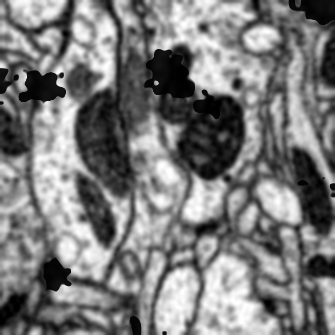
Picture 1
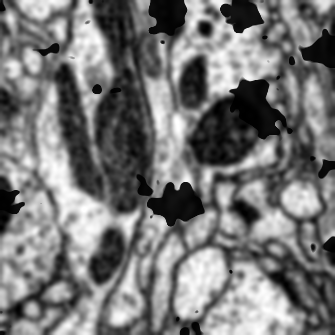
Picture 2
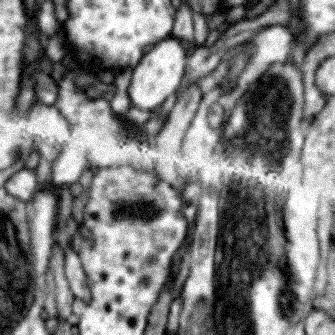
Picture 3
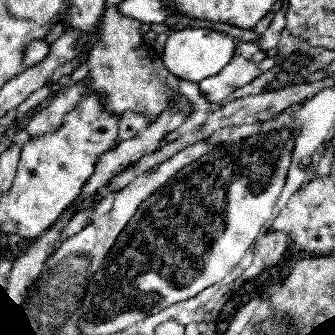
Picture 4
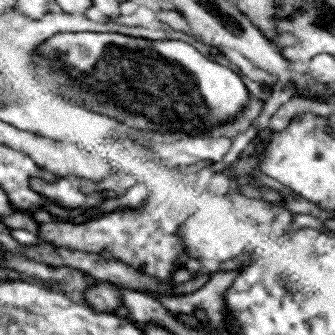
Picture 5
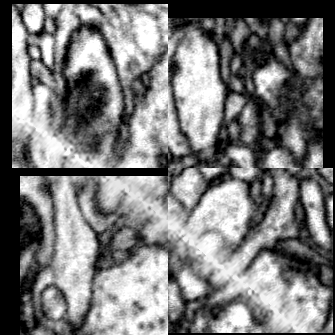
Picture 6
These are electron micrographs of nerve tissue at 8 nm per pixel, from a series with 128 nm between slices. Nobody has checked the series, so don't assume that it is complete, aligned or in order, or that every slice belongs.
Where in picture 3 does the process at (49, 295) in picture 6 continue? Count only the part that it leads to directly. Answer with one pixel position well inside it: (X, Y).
(334, 75)

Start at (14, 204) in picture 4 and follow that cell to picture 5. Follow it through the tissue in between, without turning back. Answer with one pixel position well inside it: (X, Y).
(13, 172)

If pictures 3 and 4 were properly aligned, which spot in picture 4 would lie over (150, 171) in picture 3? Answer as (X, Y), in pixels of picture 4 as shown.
(130, 107)

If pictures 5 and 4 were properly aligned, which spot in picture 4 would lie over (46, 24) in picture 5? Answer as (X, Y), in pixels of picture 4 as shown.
(128, 334)

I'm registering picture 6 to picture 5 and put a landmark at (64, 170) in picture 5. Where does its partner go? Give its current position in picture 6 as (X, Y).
(182, 86)

